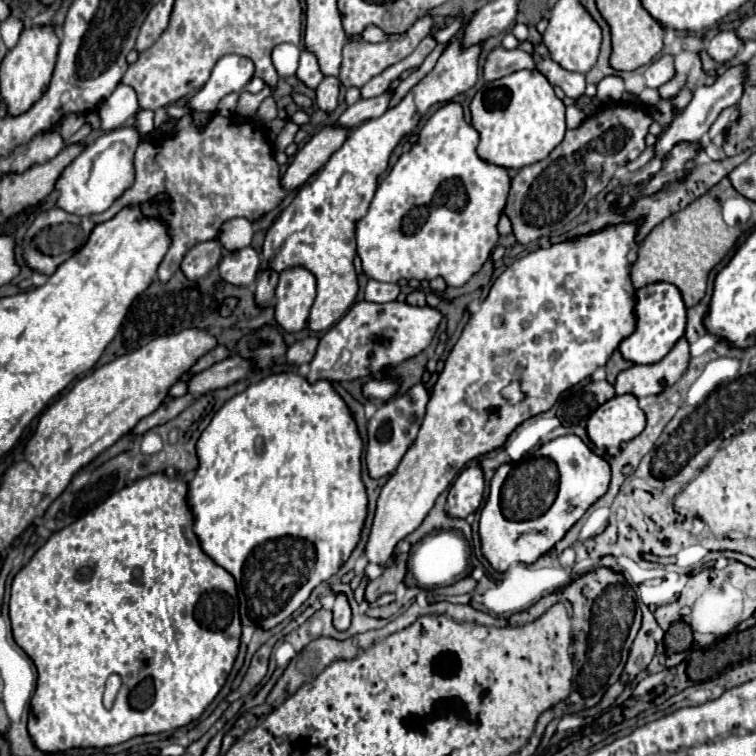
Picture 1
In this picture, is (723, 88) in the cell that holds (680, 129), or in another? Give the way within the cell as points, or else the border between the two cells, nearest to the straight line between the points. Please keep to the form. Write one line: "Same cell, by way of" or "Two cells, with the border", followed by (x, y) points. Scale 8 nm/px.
Same cell, by way of (698, 104)

